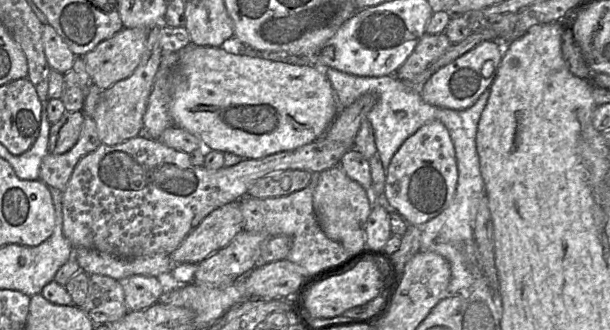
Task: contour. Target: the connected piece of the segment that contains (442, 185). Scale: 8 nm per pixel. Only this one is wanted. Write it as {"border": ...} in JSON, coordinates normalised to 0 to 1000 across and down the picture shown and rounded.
{"border":[[[721,367],[702,370],[669,415],[643,476],[631,536],[630,591],[672,685],[692,685],[739,615],[751,512],[738,409]]]}

